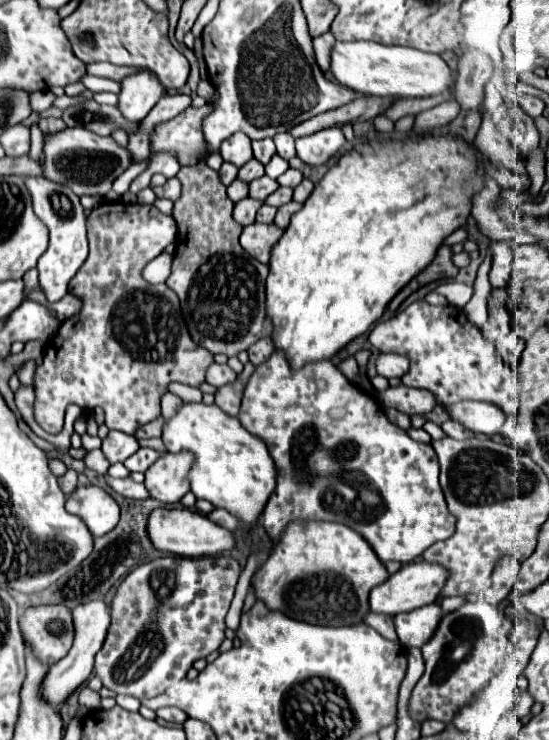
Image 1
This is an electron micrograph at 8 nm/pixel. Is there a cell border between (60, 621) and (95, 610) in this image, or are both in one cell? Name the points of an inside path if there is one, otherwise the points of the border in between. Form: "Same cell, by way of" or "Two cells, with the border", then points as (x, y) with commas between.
Two cells, with the border (49, 666), (54, 665), (56, 661), (60, 661), (72, 648), (75, 631), (72, 610)

